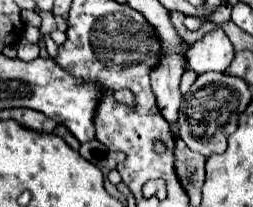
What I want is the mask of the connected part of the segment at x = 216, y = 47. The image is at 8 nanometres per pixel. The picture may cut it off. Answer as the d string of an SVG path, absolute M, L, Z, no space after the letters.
M215 28L207 32L201 40L189 46L187 50L187 68L203 74L203 72L225 72L225 68L233 60L233 44L227 40L223 28Z

